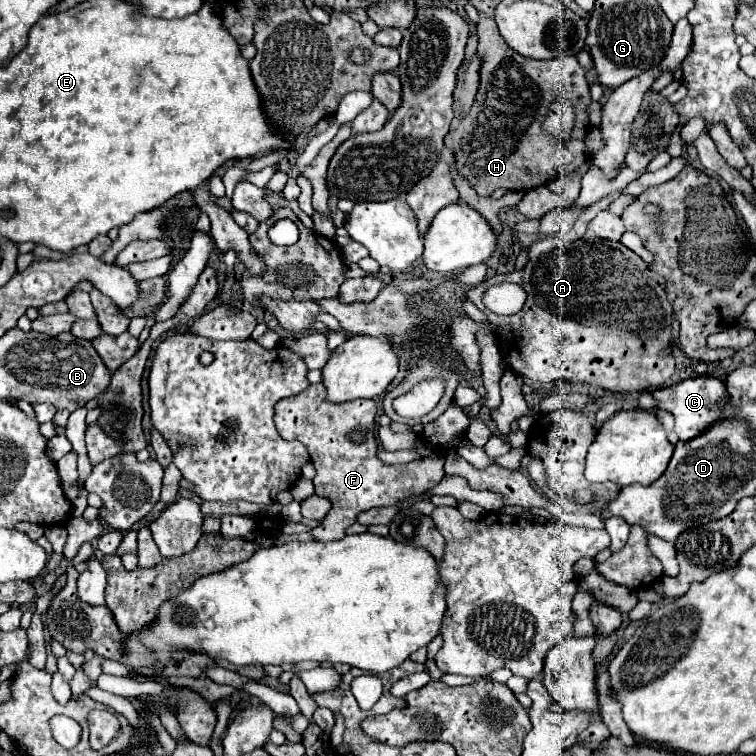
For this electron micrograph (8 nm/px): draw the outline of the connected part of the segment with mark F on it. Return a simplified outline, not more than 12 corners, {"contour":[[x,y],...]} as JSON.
{"contour":[[323,384],[281,400],[331,510],[302,542],[345,536],[357,514],[421,496],[445,456],[377,458],[373,400],[327,400]]}

